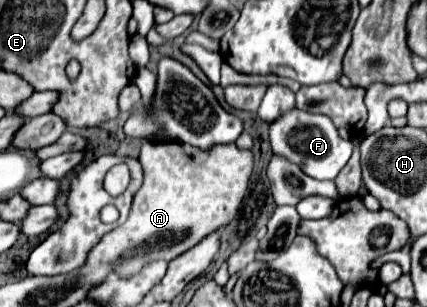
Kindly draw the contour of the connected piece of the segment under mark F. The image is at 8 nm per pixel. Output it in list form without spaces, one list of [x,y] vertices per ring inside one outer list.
[[[292,109],[270,125],[270,145],[274,155],[296,163],[312,179],[336,179],[338,171],[342,171],[352,155],[352,139],[342,139],[326,115],[306,113],[298,109]]]

